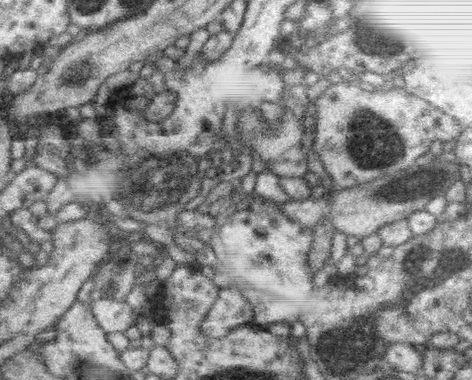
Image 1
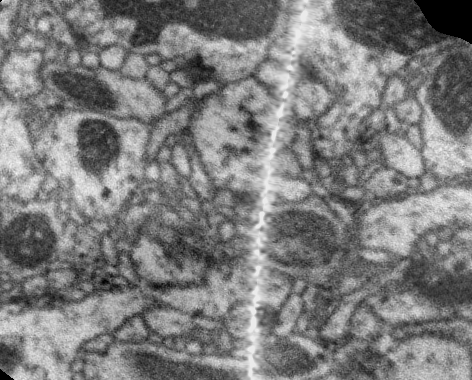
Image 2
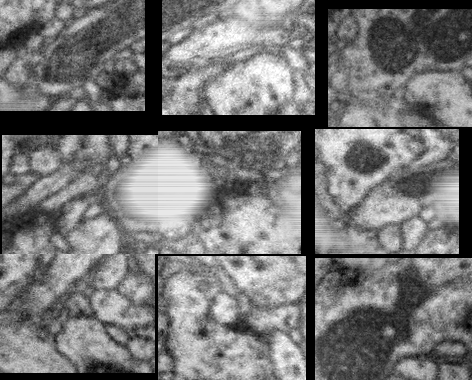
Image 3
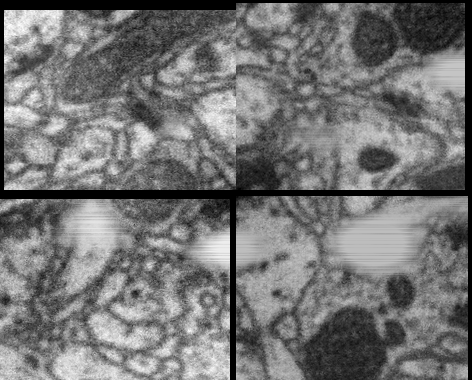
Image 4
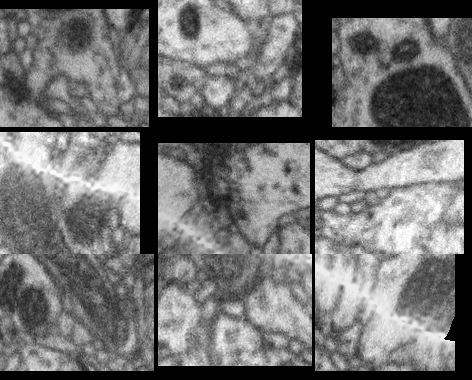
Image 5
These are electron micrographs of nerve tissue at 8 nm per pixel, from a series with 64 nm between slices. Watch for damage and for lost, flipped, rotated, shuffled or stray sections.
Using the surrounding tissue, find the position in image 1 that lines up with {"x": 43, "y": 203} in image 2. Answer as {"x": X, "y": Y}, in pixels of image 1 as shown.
{"x": 390, "y": 72}

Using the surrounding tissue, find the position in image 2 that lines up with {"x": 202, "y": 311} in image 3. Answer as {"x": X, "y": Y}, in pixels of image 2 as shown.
{"x": 327, "y": 111}

